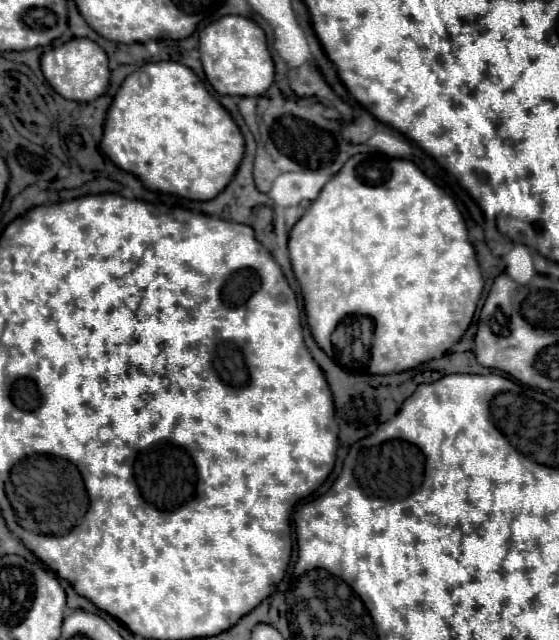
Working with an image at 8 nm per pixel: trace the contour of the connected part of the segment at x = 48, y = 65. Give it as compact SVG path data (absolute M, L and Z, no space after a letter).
M73 38L65 42L59 48L47 50L41 56L41 70L47 78L47 82L67 100L77 100L77 102L91 102L105 94L107 84L109 84L109 62L107 54L99 44L95 44L89 38Z

